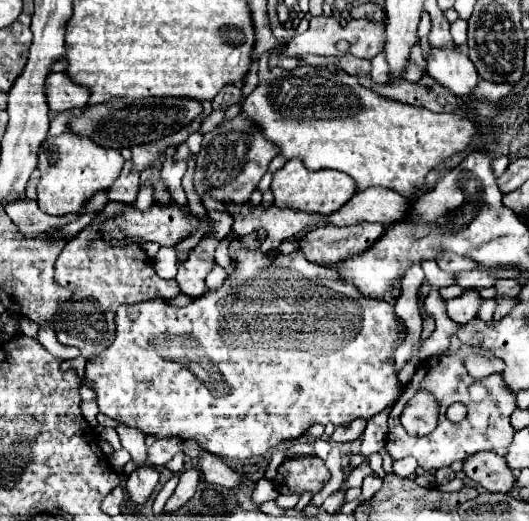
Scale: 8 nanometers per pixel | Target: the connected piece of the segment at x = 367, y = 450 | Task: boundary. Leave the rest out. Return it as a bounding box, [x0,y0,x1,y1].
[359,405,393,459]

